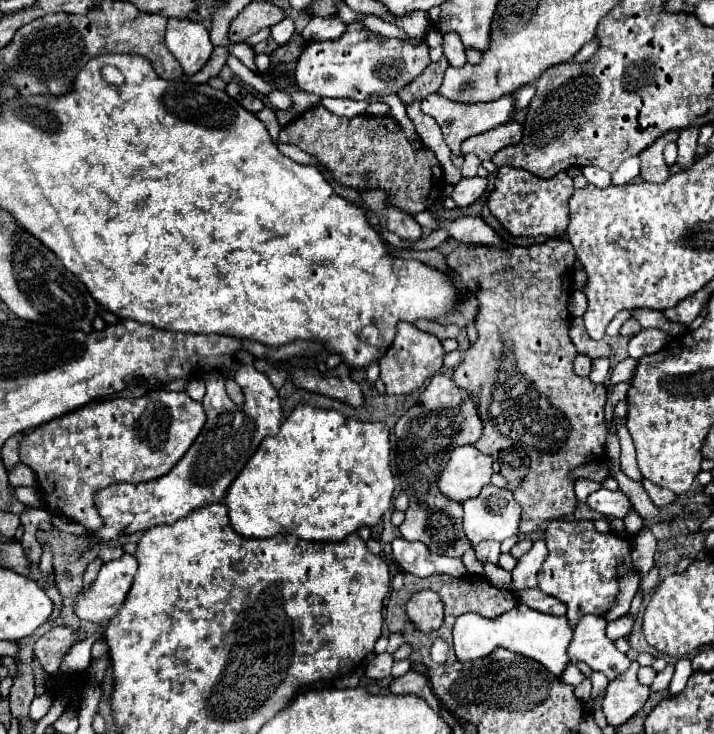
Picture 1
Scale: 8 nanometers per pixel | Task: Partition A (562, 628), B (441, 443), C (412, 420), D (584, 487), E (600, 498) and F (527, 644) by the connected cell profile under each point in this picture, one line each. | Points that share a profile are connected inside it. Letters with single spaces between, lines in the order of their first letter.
A F
B C
D
E

